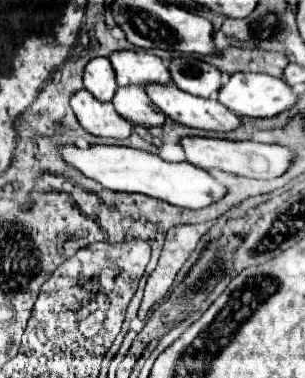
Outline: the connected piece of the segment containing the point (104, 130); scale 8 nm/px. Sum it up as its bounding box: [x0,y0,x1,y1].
[71,90,133,138]

